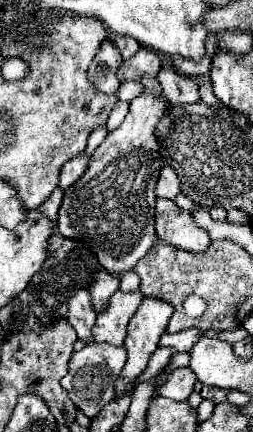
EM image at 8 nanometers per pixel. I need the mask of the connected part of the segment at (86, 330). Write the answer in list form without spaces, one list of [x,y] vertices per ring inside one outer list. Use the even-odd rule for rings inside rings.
[[[79,289],[73,297],[71,297],[71,305],[69,305],[69,313],[67,313],[67,321],[73,325],[73,329],[77,331],[79,341],[91,345],[95,343],[93,339],[93,325],[95,325],[95,309],[91,305],[91,295],[87,289]]]

